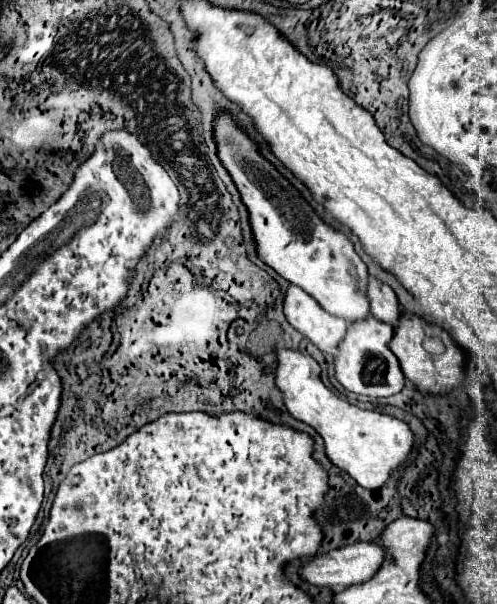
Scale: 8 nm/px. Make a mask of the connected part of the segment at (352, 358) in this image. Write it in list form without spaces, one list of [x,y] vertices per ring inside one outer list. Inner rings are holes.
[[[367,317],[365,321],[355,321],[347,327],[339,353],[335,355],[335,379],[351,393],[367,395],[367,397],[391,397],[399,393],[405,385],[403,371],[399,367],[397,357],[391,353],[387,343],[393,337],[393,327],[389,323],[377,321],[375,317]]]

